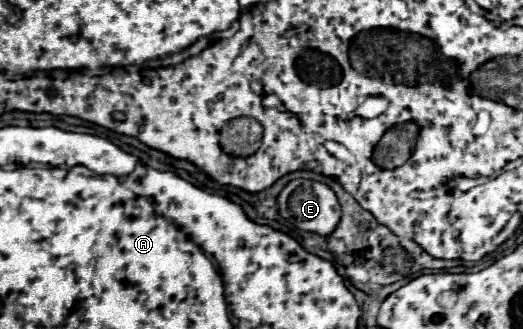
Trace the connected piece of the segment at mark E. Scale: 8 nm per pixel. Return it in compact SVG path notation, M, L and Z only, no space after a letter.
M303 178L291 180L281 190L281 194L277 196L277 206L279 206L279 214L287 222L297 226L299 230L317 232L321 236L329 236L335 230L335 226L339 224L339 220L341 220L341 206L337 202L335 192L327 184L317 182L317 180L315 182L313 180L303 180Z

